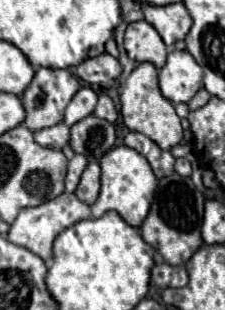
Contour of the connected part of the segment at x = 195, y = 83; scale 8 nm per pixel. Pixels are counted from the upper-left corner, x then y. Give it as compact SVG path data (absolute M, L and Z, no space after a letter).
M171 51L163 69L159 69L159 87L171 103L187 103L203 87L203 69L189 51Z

